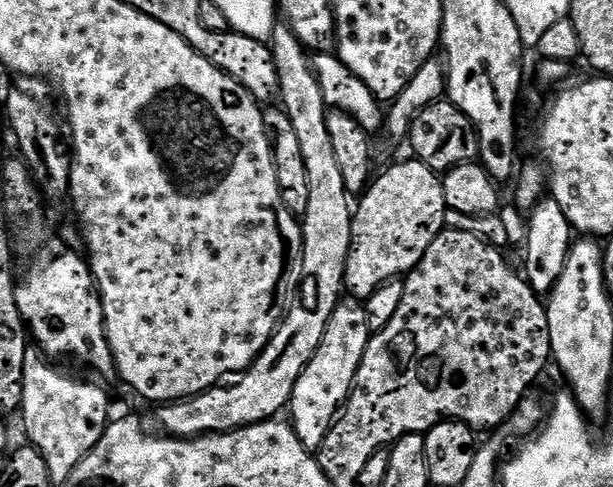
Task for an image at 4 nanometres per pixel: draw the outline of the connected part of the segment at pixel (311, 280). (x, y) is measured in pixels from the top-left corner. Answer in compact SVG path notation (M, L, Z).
M285 23L275 24L270 53L278 72L281 108L285 109L288 119L292 119L296 140L300 142L300 155L304 155L304 167L308 167L308 211L300 221L302 260L296 292L289 298L278 330L249 369L235 380L238 381L235 385L208 389L195 397L166 403L159 408L162 410L158 413L158 421L171 437L193 439L203 433L227 433L277 418L281 414L278 412L289 406L292 391L304 367L308 367L317 353L332 311L340 304L338 296L344 293L344 271L352 239L352 197L346 192L336 154L332 151L326 122L328 106L324 95L320 95L320 83L314 77L311 54Z

